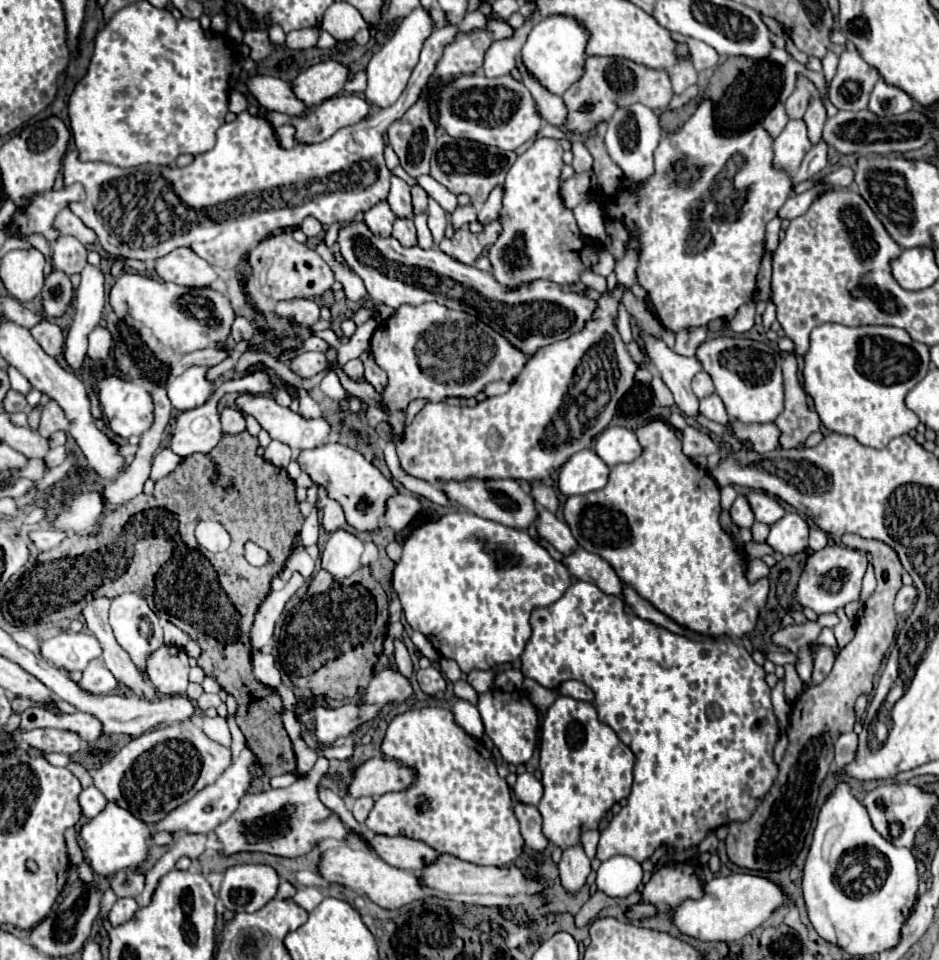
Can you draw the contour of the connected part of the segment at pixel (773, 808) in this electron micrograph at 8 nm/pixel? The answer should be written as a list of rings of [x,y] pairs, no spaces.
[[[857,534],[843,536],[845,546],[853,548],[853,542],[865,542],[865,550],[873,556],[877,588],[865,600],[863,616],[857,622],[855,638],[841,650],[825,682],[805,688],[803,694],[793,702],[787,728],[789,746],[783,756],[783,762],[779,764],[779,774],[775,778],[773,788],[747,822],[729,824],[729,832],[725,838],[727,856],[735,866],[747,868],[753,874],[767,876],[769,872],[779,872],[795,862],[797,854],[805,844],[807,834],[813,832],[817,820],[819,790],[833,762],[833,744],[843,732],[853,730],[855,700],[861,694],[871,694],[873,676],[877,674],[885,652],[895,640],[897,616],[893,610],[893,602],[901,588],[903,566],[897,558],[897,552],[885,542],[863,540]]]

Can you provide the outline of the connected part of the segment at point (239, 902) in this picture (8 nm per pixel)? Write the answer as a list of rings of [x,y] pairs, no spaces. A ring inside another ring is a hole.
[[[239,864],[225,872],[219,898],[231,912],[255,912],[275,898],[279,876],[265,864]]]

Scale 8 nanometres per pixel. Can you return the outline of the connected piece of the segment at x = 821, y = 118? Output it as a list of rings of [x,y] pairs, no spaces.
[[[807,108],[805,116],[803,116],[803,122],[805,122],[807,130],[809,130],[811,144],[817,144],[821,140],[821,130],[823,130],[825,120],[827,120],[825,108]]]

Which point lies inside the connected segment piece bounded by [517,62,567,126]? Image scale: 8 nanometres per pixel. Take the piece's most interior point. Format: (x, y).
(551, 106)

